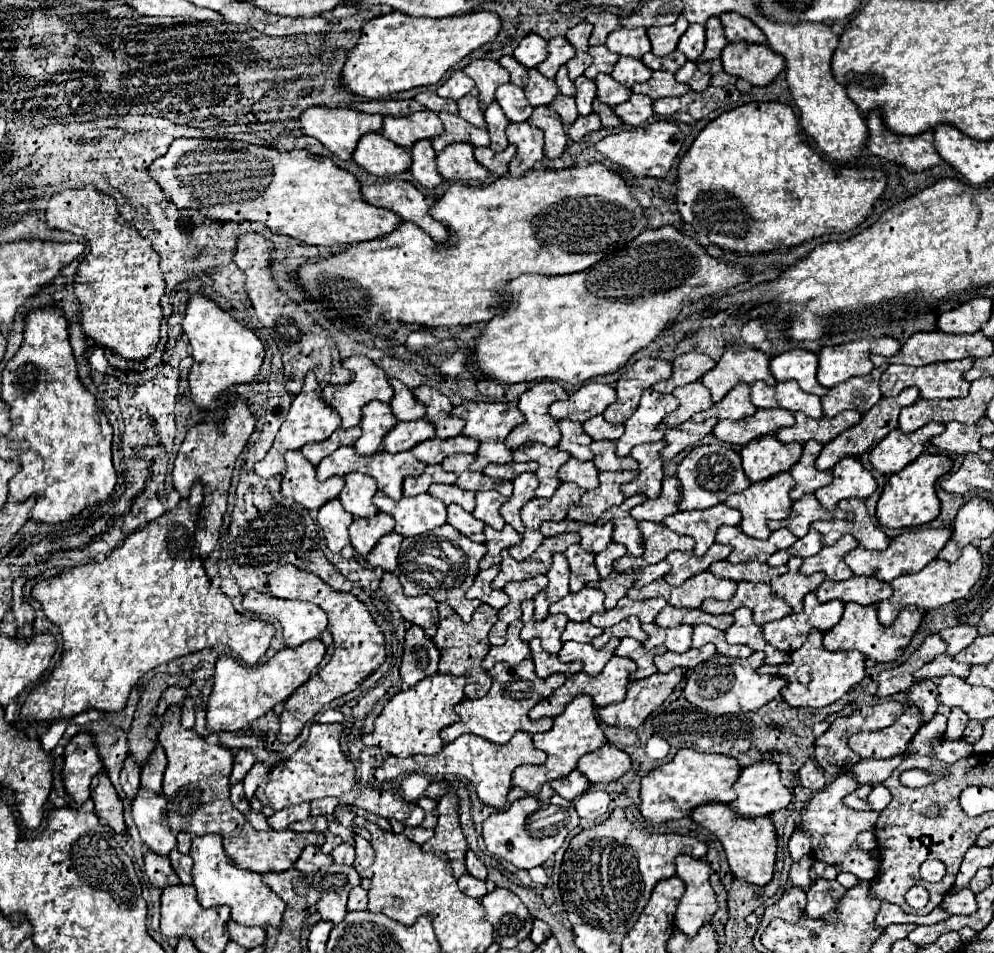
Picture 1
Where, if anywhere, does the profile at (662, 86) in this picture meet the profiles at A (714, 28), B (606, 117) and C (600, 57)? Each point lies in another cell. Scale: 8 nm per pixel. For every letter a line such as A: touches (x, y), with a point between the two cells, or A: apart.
A: apart
B: apart
C: apart

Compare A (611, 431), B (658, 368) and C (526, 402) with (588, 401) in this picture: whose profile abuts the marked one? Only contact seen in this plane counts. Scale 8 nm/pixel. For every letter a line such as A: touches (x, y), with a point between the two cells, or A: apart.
A: touches (592, 418)
B: touches (612, 402)
C: touches (552, 404)

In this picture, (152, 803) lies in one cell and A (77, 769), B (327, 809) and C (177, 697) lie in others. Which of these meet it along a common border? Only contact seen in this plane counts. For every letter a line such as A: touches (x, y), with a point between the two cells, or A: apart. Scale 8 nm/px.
A: apart
B: apart
C: apart

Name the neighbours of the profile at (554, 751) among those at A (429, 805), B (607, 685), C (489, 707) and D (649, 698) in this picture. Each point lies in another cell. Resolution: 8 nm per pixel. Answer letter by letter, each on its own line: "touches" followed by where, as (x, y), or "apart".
A: apart
B: touches (574, 698)
C: touches (540, 732)
D: touches (597, 716)

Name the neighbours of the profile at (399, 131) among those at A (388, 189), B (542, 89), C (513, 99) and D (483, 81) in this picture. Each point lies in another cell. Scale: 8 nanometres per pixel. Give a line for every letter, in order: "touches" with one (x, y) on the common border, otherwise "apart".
A: apart
B: apart
C: apart
D: apart

